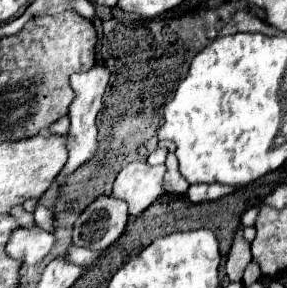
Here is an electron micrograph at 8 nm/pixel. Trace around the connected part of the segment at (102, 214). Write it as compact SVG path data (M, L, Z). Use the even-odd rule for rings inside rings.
M109 195L97 197L85 211L79 215L73 227L73 243L79 247L89 247L105 251L113 245L125 231L129 213L125 201Z

